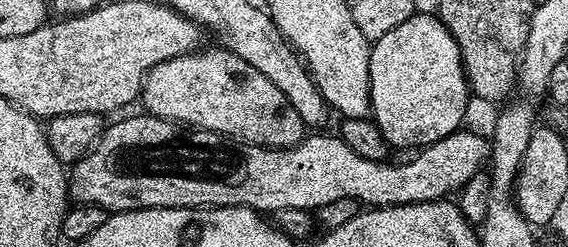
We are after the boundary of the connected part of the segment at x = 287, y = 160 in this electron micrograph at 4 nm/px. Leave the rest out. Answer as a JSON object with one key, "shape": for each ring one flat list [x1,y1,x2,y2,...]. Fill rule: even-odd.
{"shape":[[140,112,134,118,125,118,114,126,106,125,92,150,78,162,72,163,69,196,74,203,95,204,106,212,119,210,146,210,147,208,208,208,210,206,246,206,258,212,276,212,283,208,299,208,310,212,335,200,353,198,365,208,402,206,416,202,439,202,456,195,490,161,491,142,481,134,472,134,462,128,443,140,424,147,410,162,396,166,393,160,376,162,351,152,339,136,313,132,302,138,298,146,274,150,271,146,252,146,217,134,214,130,198,130,184,124,154,118]]}

